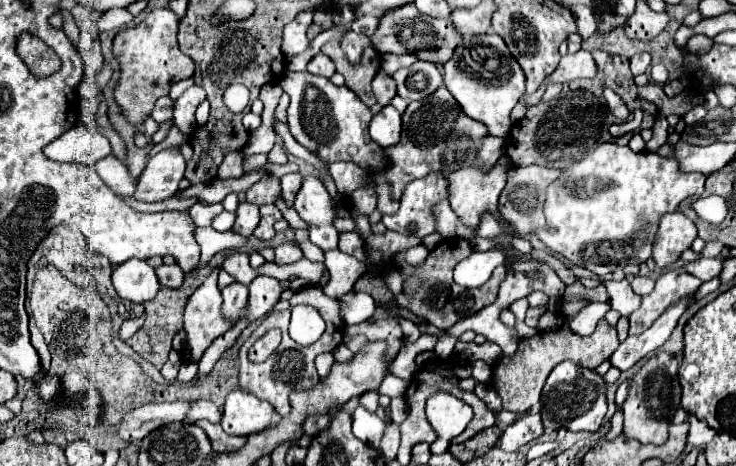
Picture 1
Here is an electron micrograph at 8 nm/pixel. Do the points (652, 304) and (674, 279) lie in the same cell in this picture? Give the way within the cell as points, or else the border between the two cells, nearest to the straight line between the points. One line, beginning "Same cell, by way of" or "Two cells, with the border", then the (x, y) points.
Same cell, by way of (661, 291)

